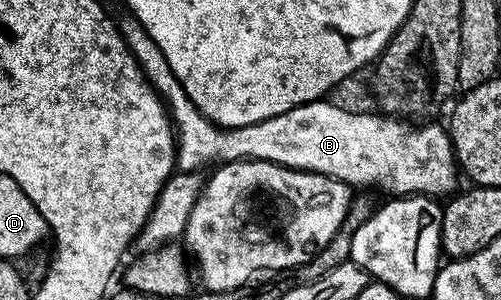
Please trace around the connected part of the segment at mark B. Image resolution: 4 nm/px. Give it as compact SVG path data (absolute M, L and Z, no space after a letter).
M125 16L124 19L119 19L118 25L120 27L120 35L124 37L124 43L128 46L128 51L136 57L138 64L140 65L140 71L143 72L144 77L147 78L148 83L155 88L156 93L160 95L164 100L164 105L167 106L169 115L172 119L172 125L174 127L174 133L176 136L176 166L184 172L200 172L207 168L215 167L217 164L223 164L225 162L239 162L241 160L255 160L257 162L273 162L279 166L285 166L291 170L309 170L315 174L325 174L331 178L337 178L338 181L346 183L353 188L359 188L359 186L381 186L384 190L389 190L389 195L392 196L448 196L457 189L456 186L456 174L458 178L458 167L456 164L456 153L452 150L452 137L447 132L447 129L443 125L440 126L424 126L428 124L416 124L411 130L409 123L405 119L399 116L385 116L383 113L375 112L376 114L368 114L369 112L361 112L353 110L347 105L335 106L334 103L328 102L329 100L321 100L318 102L311 102L310 104L302 104L298 108L290 108L290 112L282 112L278 116L274 116L270 120L262 120L261 122L255 122L249 126L239 126L238 128L225 128L223 126L216 125L215 122L210 121L200 109L190 100L190 96L186 96L186 92L182 88L182 84L174 76L174 72L170 68L170 64L166 64L166 56L162 56L162 52L158 48L158 44L154 44L154 40L146 32L146 28L138 19Z

